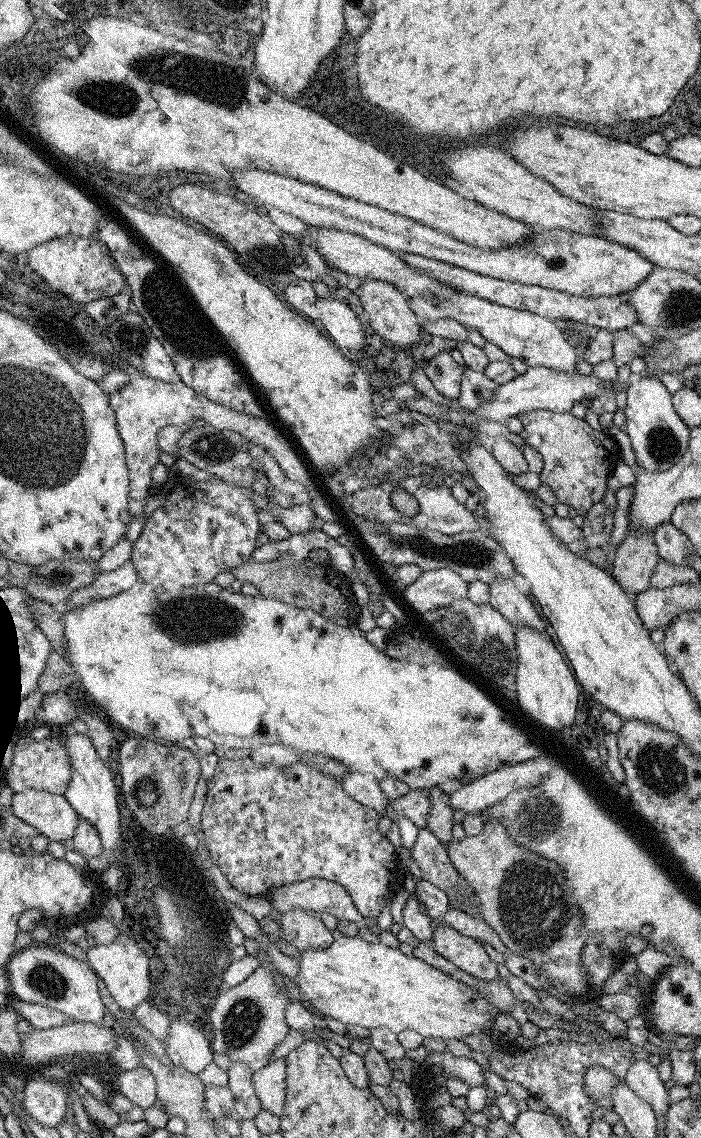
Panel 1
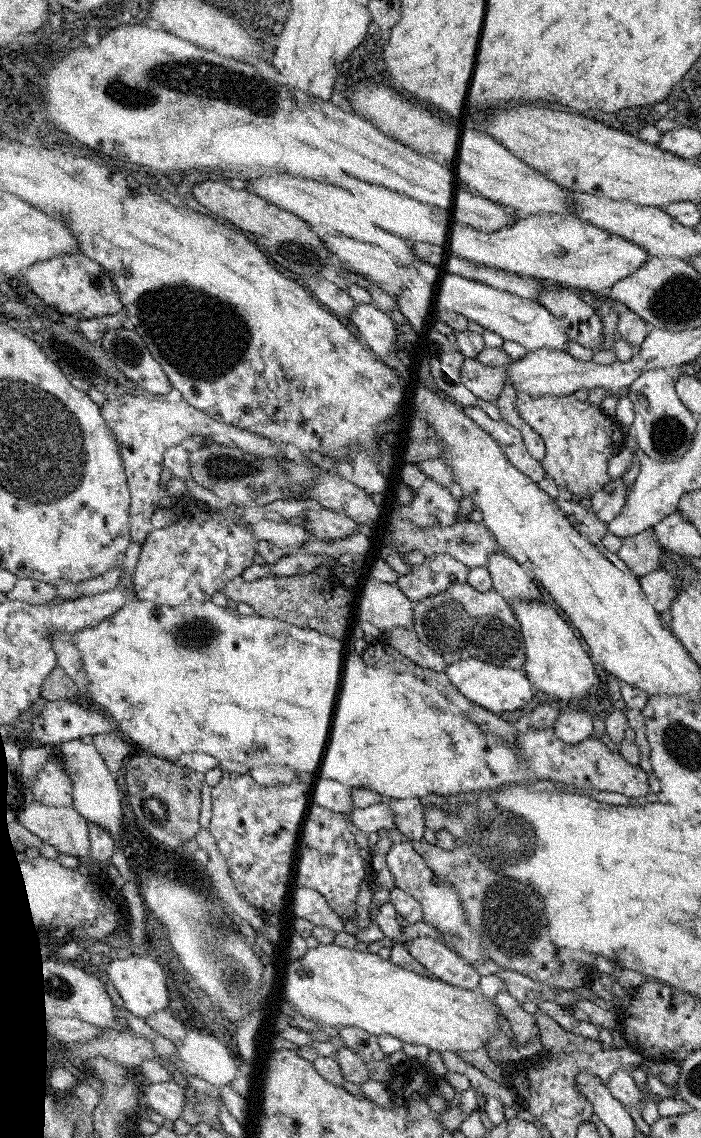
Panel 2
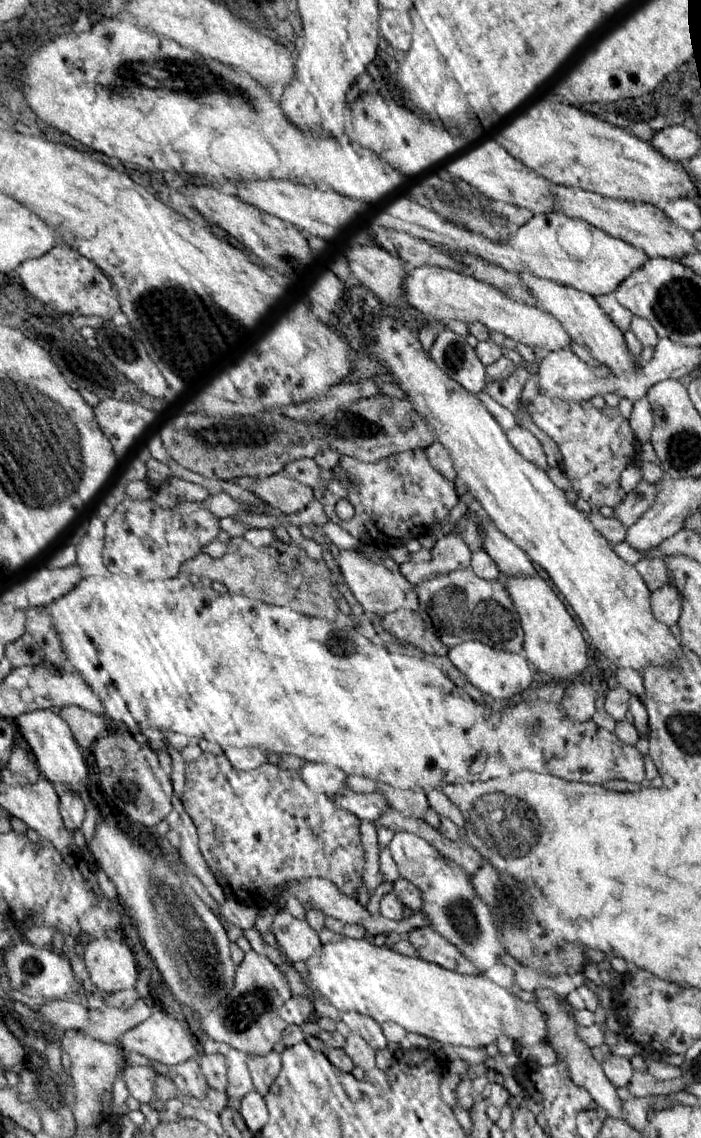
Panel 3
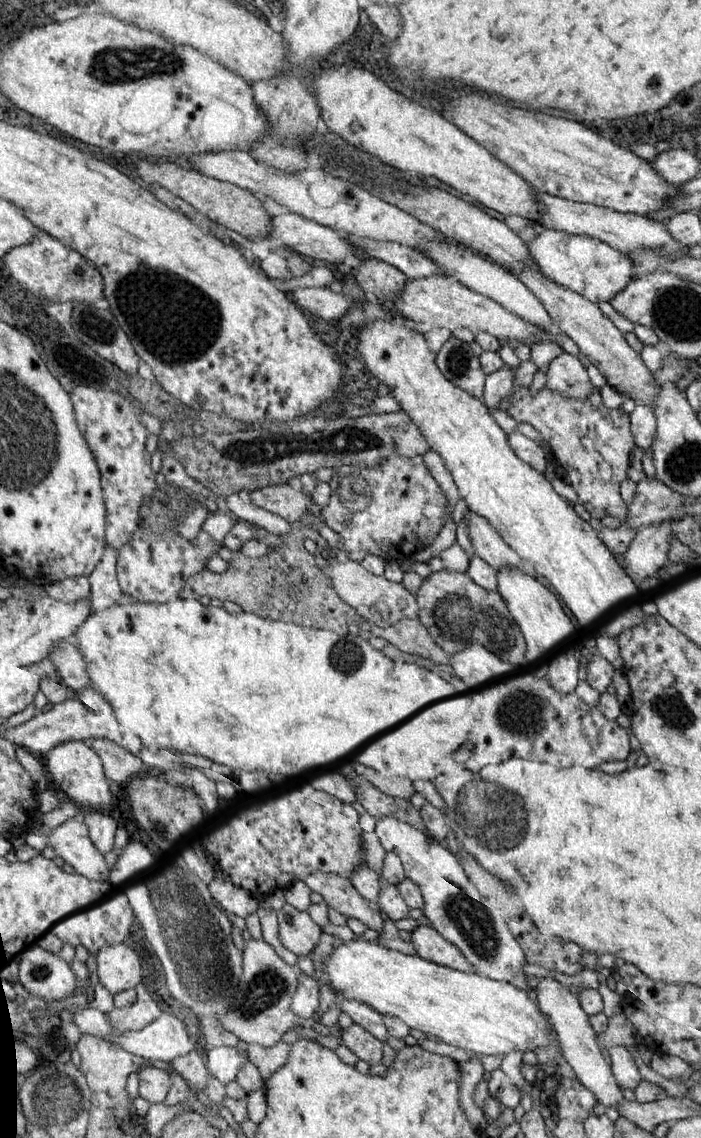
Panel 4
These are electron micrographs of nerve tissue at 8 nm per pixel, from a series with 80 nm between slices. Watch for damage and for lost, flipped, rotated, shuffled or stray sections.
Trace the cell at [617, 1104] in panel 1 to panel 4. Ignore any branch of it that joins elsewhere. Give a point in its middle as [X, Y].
[579, 1042]

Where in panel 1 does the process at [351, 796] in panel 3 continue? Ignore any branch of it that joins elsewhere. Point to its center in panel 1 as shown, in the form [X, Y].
[416, 805]

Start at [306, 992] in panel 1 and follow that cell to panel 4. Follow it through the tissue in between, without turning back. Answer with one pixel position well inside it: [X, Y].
[486, 1017]

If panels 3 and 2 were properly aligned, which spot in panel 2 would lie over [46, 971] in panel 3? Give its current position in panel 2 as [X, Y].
[73, 990]

